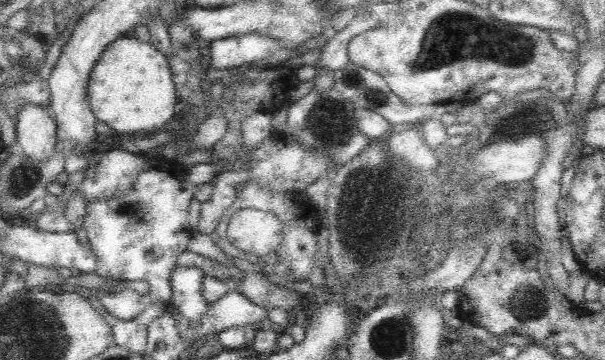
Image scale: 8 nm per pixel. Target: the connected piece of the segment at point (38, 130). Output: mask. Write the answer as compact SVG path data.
M34 104L25 105L19 111L16 129L17 147L22 149L22 155L28 161L46 161L55 154L55 146L57 146L56 121L51 119L49 110L45 109L45 107Z

